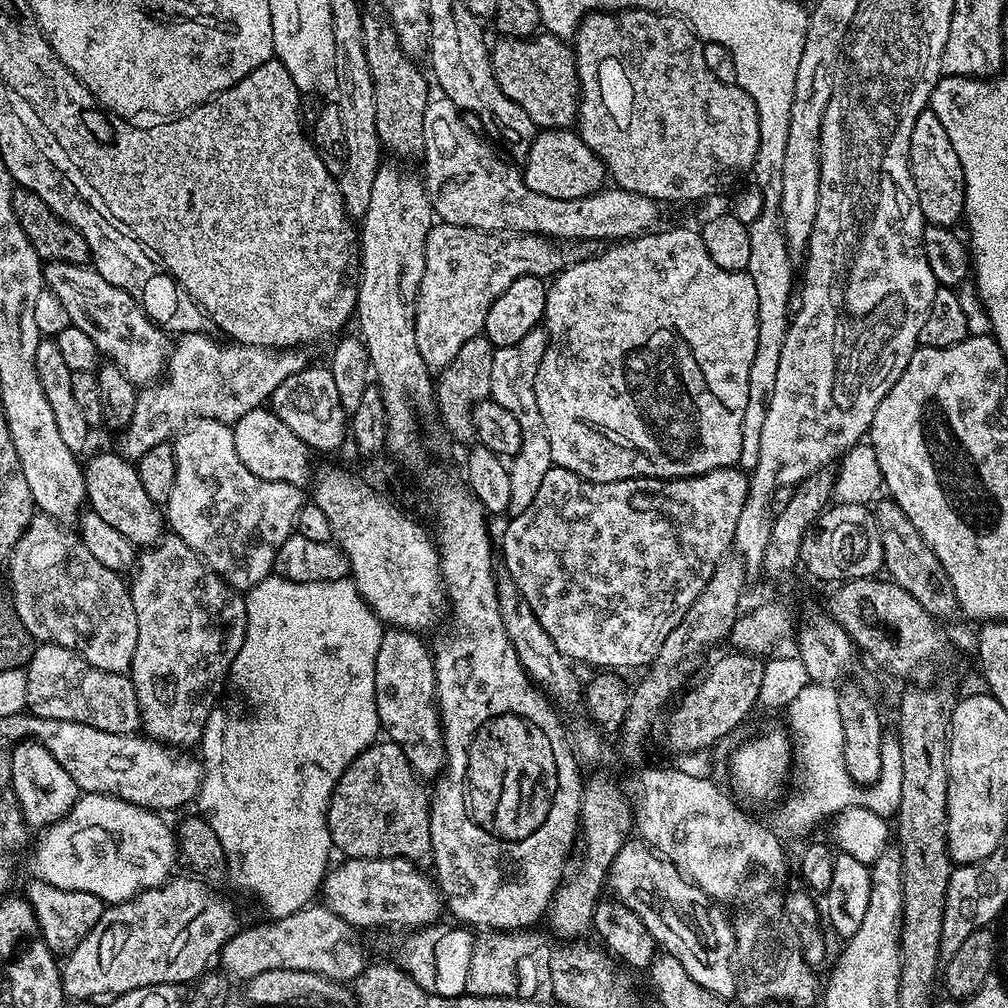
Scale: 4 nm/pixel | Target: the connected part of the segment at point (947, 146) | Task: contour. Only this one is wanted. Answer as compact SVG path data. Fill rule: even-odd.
M925 110L918 114L918 122L914 122L914 130L910 134L908 165L925 221L943 228L952 228L956 223L959 225L964 214L964 171L962 162L958 162L958 154L954 154L954 146L944 124L938 122L935 111Z

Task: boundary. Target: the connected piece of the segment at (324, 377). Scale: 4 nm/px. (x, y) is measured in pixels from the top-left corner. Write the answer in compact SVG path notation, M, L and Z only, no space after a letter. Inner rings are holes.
M309 366L298 374L286 378L278 390L274 390L270 401L278 418L302 438L309 449L320 452L332 452L346 444L346 437L350 432L350 420L346 410L338 398L338 386L334 386L334 374L331 367L315 368Z

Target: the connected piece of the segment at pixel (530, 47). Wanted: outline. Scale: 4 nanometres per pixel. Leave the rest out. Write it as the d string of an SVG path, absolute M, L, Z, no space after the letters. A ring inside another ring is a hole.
M537 34L526 40L500 38L497 41L497 44L491 45L490 51L494 78L498 82L498 86L502 86L502 94L506 94L506 98L518 102L518 106L522 106L522 110L526 110L526 114L530 114L537 129L571 129L577 123L580 110L580 79L576 73L576 58L573 49L569 45L567 48L564 45L567 43L561 37L551 34Z

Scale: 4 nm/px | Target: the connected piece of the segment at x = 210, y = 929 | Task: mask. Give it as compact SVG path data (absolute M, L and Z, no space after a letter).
M179 874L173 875L171 878L159 884L156 888L151 888L145 892L140 892L133 900L127 900L121 904L114 904L105 907L102 918L94 926L94 930L90 930L90 934L86 934L86 938L82 938L82 942L78 942L78 946L73 952L67 953L66 959L62 964L62 975L64 978L64 995L71 998L72 996L76 1000L100 1000L105 998L115 998L126 994L130 990L138 990L142 986L158 986L159 984L173 983L174 977L172 972L176 976L184 975L188 976L195 968L204 970L209 967L208 964L213 963L214 957L219 953L220 949L224 947L224 944L232 936L235 936L238 931L238 923L236 924L236 916L232 913L232 908L219 896L216 892L211 892L209 885L205 881L197 878L195 875L187 874L188 876L179 876Z

